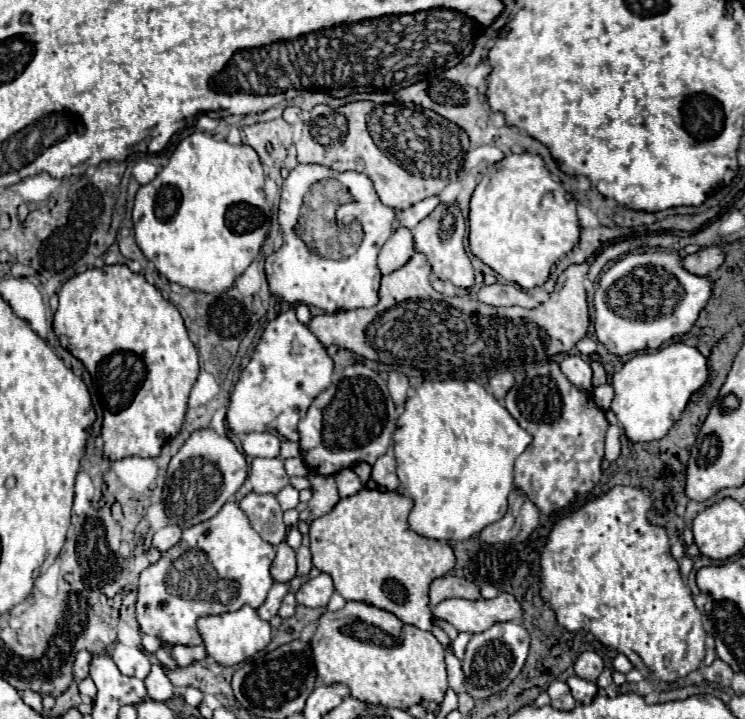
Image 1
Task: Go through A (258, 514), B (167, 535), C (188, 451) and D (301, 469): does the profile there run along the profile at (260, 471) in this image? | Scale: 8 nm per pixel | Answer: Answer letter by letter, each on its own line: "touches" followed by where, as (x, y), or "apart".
A: touches (262, 493)
B: apart
C: touches (248, 473)
D: touches (285, 469)

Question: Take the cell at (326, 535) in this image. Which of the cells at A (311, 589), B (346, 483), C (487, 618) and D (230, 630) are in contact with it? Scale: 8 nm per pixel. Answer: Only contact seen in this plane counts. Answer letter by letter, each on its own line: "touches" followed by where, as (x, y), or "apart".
A: touches (331, 578)
B: touches (353, 495)
C: touches (432, 615)
D: apart

